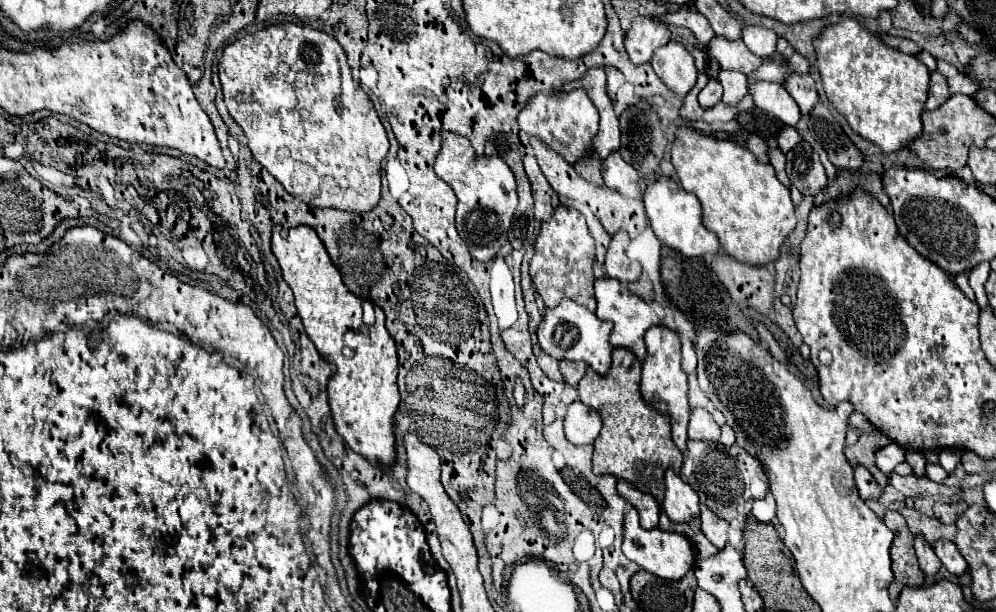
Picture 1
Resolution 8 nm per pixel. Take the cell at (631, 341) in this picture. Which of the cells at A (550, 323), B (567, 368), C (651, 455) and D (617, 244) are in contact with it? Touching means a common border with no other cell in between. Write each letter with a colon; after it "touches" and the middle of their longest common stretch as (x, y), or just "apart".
A: touches (610, 331)
B: apart
C: touches (631, 351)
D: touches (616, 280)

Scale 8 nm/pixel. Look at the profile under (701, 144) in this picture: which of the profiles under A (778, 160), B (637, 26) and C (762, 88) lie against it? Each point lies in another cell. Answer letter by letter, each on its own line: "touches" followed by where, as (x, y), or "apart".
A: touches (776, 175)
B: apart
C: apart

